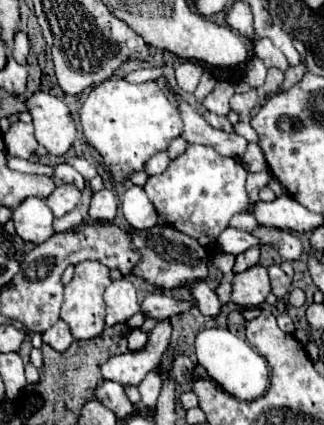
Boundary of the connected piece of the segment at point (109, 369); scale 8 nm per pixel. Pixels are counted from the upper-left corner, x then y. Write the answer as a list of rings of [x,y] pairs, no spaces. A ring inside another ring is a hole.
[[[168,319],[160,321],[150,331],[146,347],[138,351],[114,355],[102,365],[104,379],[116,381],[120,385],[138,385],[148,371],[160,365],[164,349],[170,345],[170,335],[172,335],[172,329],[168,325]]]

